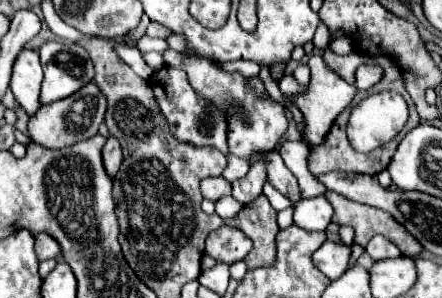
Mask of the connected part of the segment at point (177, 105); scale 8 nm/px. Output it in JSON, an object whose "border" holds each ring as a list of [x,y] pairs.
{"border":[[[163,67],[161,71],[153,73],[153,77],[149,79],[149,85],[153,87],[155,97],[157,97],[157,101],[159,101],[159,107],[161,107],[161,113],[167,117],[169,127],[171,127],[171,131],[173,131],[173,135],[175,135],[177,139],[189,141],[189,143],[193,143],[193,145],[211,145],[211,147],[219,149],[223,155],[228,157],[228,164],[222,176],[230,183],[245,177],[250,166],[247,161],[233,156],[229,152],[227,139],[225,139],[227,123],[225,123],[223,115],[221,115],[219,111],[215,111],[215,107],[213,107],[211,103],[205,103],[205,99],[201,99],[201,97],[189,87],[187,75],[185,75],[181,69]]]}

